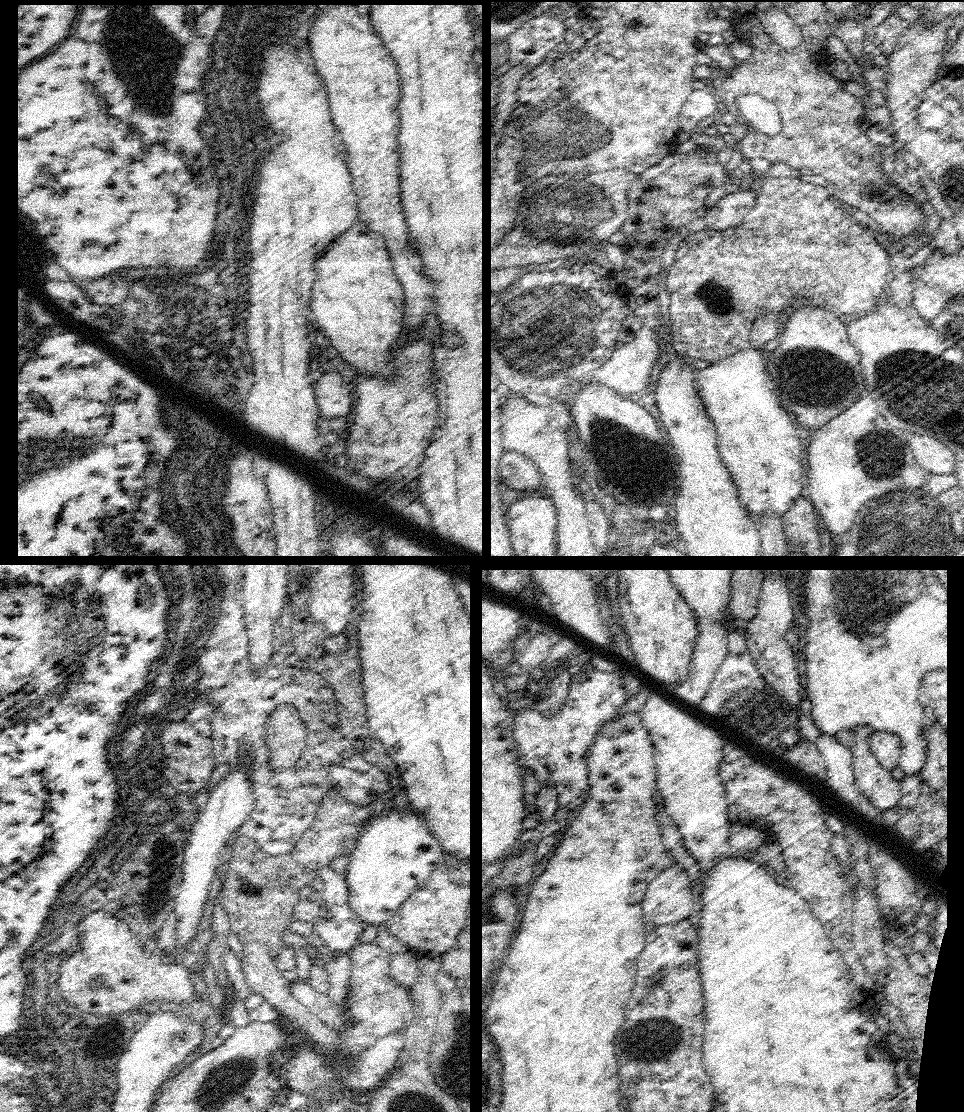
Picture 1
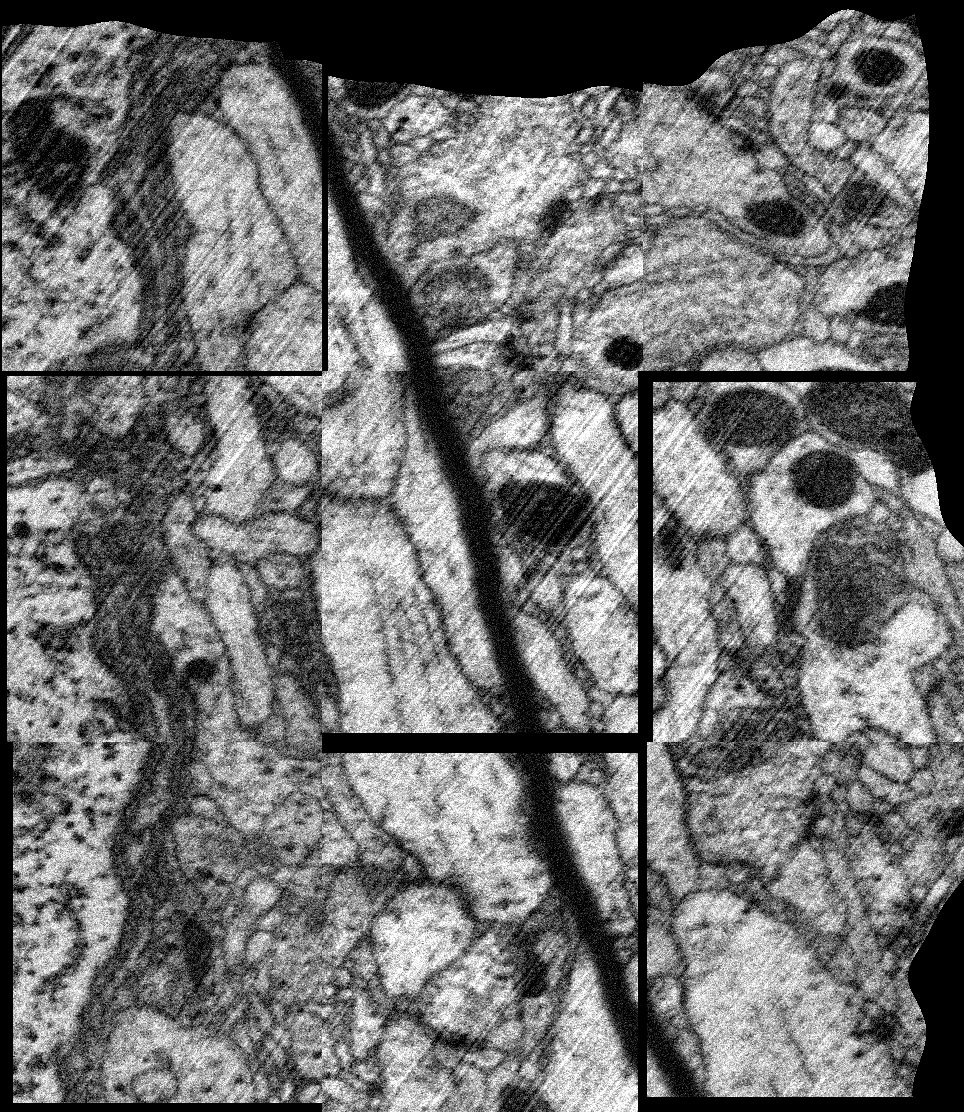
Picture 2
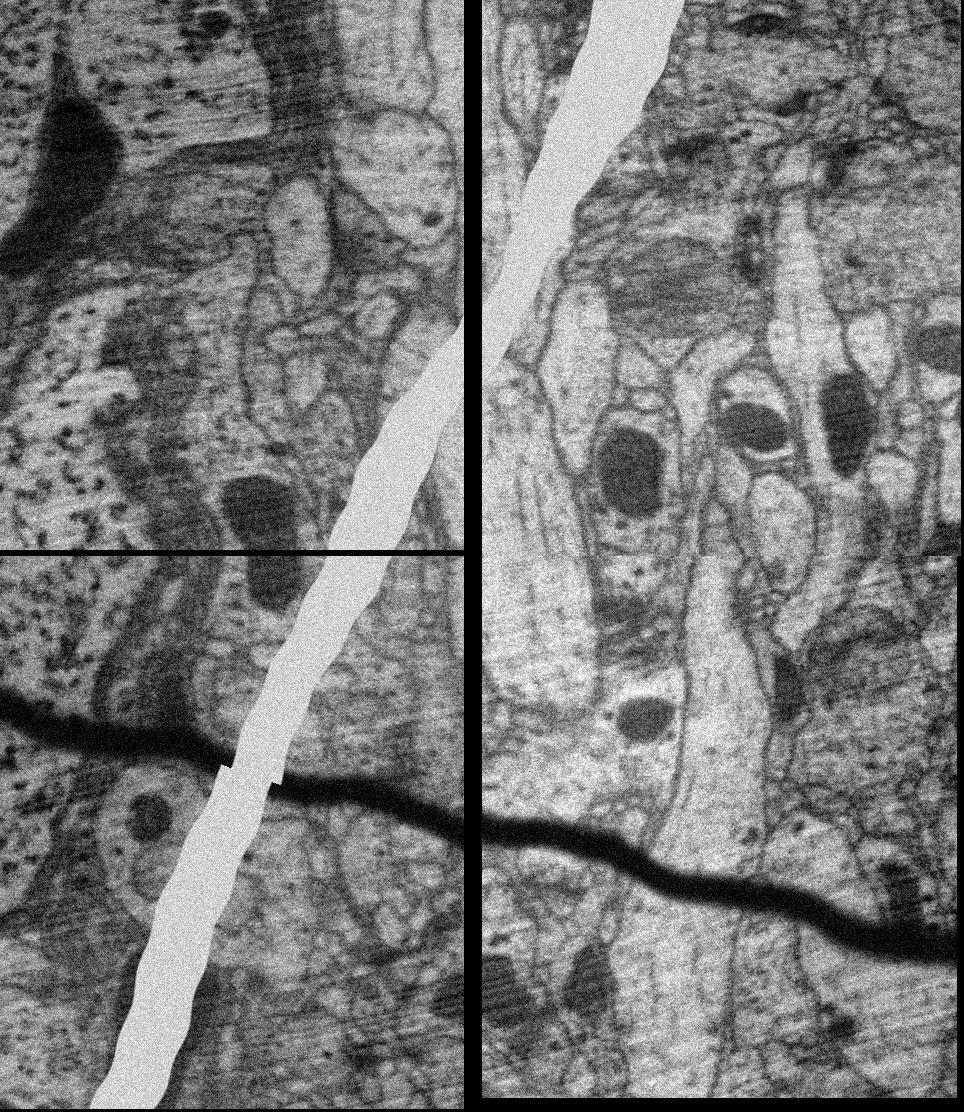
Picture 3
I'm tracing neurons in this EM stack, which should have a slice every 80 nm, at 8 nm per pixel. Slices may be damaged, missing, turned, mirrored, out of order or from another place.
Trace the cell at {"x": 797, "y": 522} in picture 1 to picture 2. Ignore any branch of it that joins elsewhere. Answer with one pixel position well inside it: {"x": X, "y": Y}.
{"x": 743, "y": 544}

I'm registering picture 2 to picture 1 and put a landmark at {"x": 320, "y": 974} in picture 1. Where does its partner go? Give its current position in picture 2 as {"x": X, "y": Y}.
{"x": 356, "y": 1067}

